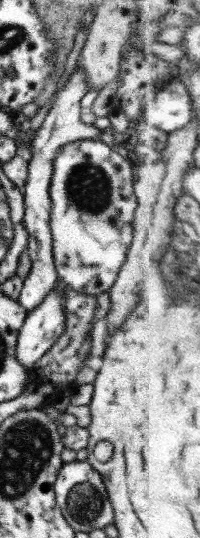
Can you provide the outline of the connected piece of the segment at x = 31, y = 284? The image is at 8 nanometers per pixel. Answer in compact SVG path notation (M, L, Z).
M76 64L72 73L68 76L67 81L61 90L52 100L51 107L48 109L41 125L34 132L34 137L29 141L30 158L27 161L27 176L24 187L21 189L23 199L23 217L21 224L27 233L27 244L24 250L28 254L31 265L30 271L24 277L23 283L17 299L17 304L26 312L31 312L42 300L46 294L54 288L58 282L57 274L53 265L51 254L51 235L49 232L49 187L53 172L52 158L60 152L64 144L78 142L78 140L98 139L102 136L104 139L115 138L107 130L98 130L91 124L85 124L80 121L80 98L88 91L84 72Z

